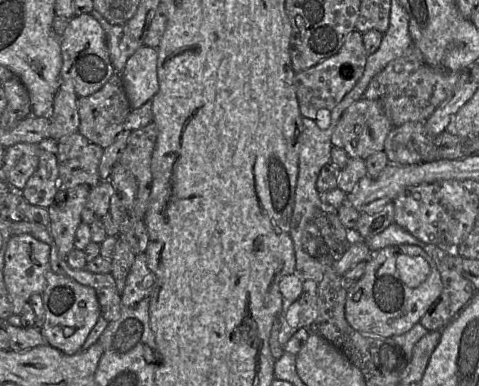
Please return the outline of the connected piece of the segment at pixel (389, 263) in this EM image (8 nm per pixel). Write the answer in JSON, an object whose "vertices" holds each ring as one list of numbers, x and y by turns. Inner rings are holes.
{"vertices":[[399,244,370,251,360,279,347,290,345,318,356,331,377,337,408,332,437,300,443,290,433,259,419,246]]}

